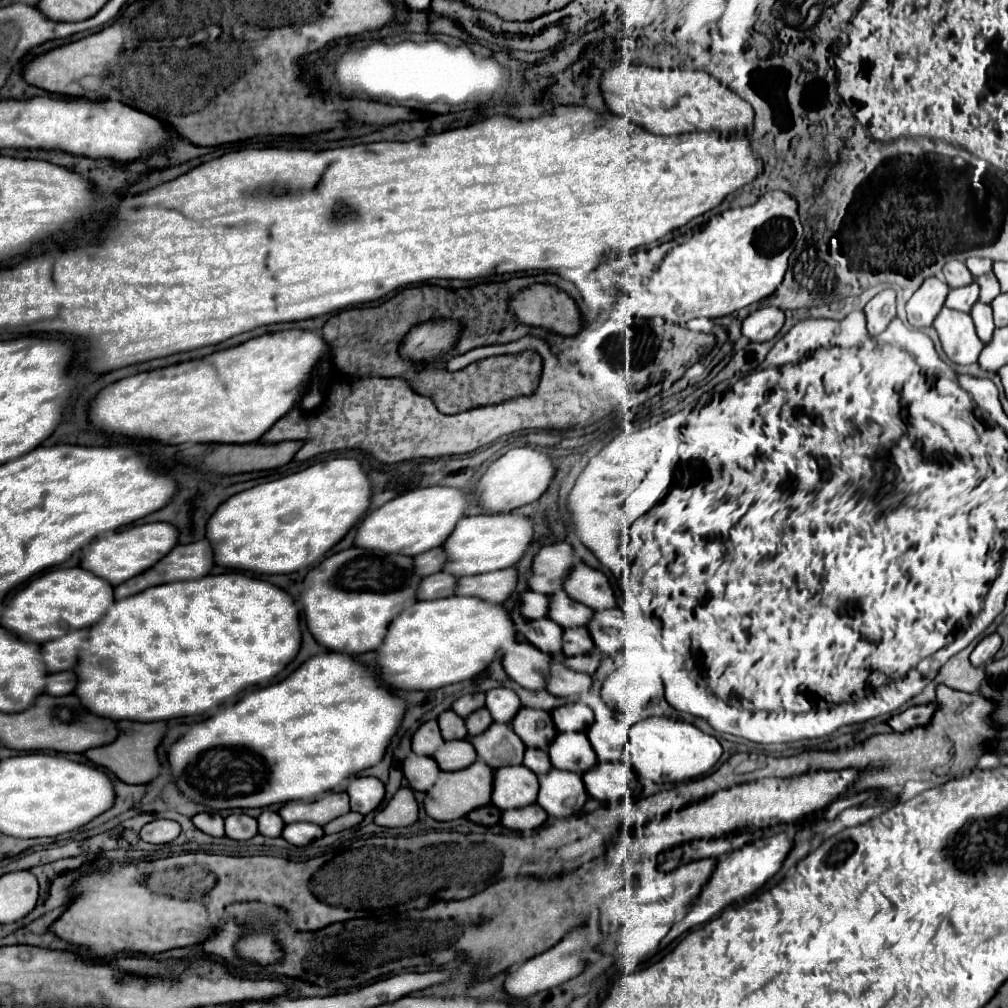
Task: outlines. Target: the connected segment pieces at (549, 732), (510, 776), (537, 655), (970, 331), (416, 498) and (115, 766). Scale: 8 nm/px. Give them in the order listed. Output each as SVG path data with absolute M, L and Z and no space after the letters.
M522 707L510 725L526 747L536 747L546 751L556 737L556 727L548 711Z
M524 765L494 769L492 803L506 811L536 803L538 777Z
M514 643L502 657L502 665L508 677L530 691L546 687L548 663L550 657L540 653L540 649L530 643Z
M942 307L932 327L936 329L942 349L952 363L970 365L978 361L984 343L978 339L972 317L968 313Z
M454 487L412 489L368 513L364 521L358 523L354 547L416 557L428 549L440 547L448 539L448 533L452 533L452 529L456 527L458 519L464 517L464 511L466 497L460 489Z
M120 721L116 723L118 727L118 737L114 743L98 747L98 749L88 749L84 755L90 759L94 765L106 767L112 771L120 781L128 781L130 785L144 785L150 783L158 773L160 773L160 761L156 755L156 747L160 745L164 733L166 733L166 723L134 723L134 721Z

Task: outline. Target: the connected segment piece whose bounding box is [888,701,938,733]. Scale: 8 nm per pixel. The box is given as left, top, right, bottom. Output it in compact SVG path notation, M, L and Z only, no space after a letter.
M928 703L928 705L922 705L922 707L910 707L910 709L906 709L904 713L900 713L900 715L894 715L890 721L888 721L888 725L896 731L896 733L904 733L904 731L908 731L908 729L912 729L912 727L920 727L920 725L926 725L930 719L932 719L932 715L934 715L934 711L938 709L938 703Z

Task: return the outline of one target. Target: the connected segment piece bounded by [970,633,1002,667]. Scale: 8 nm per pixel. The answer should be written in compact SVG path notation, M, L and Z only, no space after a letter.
M992 633L992 635L984 637L984 639L976 645L976 649L972 651L972 655L970 655L972 667L982 667L988 659L992 659L992 657L996 655L996 651L1000 649L1000 645L1002 645L1002 639L1000 639L998 633Z

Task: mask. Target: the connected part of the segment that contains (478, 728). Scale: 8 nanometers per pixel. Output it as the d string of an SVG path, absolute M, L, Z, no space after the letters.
M486 707L482 709L476 709L474 713L470 713L466 717L466 727L468 727L468 737L474 737L474 735L480 735L482 731L488 729L488 725L492 725L492 715L488 713Z

